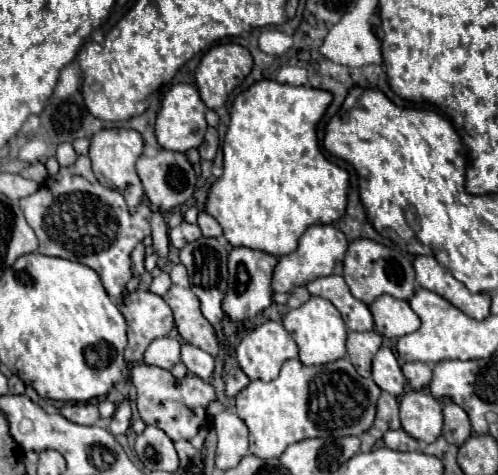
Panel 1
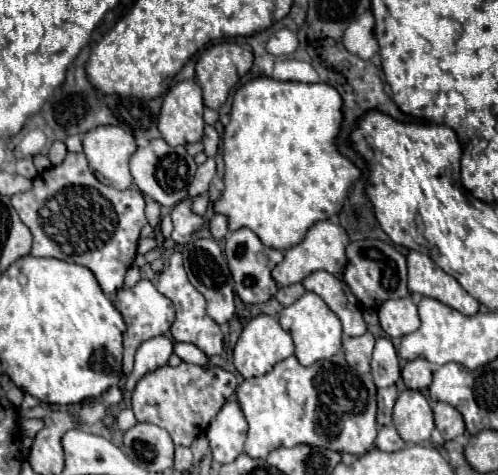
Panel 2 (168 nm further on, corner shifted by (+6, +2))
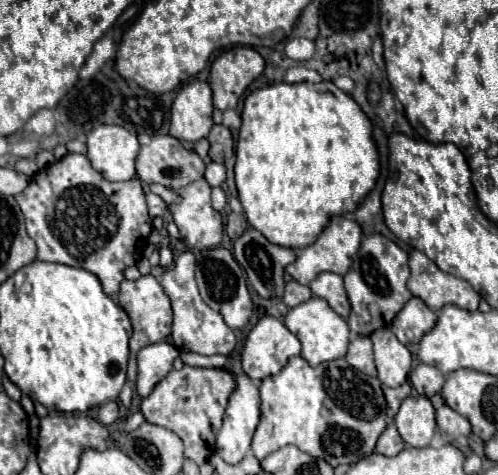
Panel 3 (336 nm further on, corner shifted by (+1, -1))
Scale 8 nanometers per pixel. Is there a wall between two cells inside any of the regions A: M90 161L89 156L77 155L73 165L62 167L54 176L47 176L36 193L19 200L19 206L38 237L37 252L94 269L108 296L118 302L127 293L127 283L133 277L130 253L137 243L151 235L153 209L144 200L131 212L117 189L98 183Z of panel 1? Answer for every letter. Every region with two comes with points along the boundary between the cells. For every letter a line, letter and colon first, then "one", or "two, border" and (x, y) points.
A: one

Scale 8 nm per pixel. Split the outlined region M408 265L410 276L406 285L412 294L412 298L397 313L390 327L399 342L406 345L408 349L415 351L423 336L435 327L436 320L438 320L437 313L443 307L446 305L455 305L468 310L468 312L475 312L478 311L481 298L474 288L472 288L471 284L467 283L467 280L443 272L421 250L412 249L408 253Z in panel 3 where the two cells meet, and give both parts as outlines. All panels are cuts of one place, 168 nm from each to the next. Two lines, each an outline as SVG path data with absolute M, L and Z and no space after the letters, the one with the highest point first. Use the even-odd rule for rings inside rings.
M412 249L408 253L408 265L410 268L410 276L406 285L409 292L411 292L412 297L421 298L433 312L438 313L446 305L459 306L459 308L464 308L468 312L478 311L481 298L475 292L474 288L472 288L471 284L467 283L467 280L443 272L421 250Z
M412 297L397 313L390 327L399 342L415 351L423 336L435 327L436 320L437 313L421 298Z

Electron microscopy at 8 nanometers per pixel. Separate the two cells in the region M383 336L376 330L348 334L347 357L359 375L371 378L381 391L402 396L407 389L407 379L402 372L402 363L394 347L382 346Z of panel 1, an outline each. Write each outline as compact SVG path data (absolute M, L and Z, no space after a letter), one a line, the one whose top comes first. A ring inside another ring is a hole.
M376 330L349 332L346 342L347 357L350 358L359 375L371 378L372 362L376 352L382 346L382 341L383 336L380 336Z
M380 346L372 362L371 379L381 391L391 395L402 396L407 389L407 379L402 372L402 363L394 351L394 347Z

